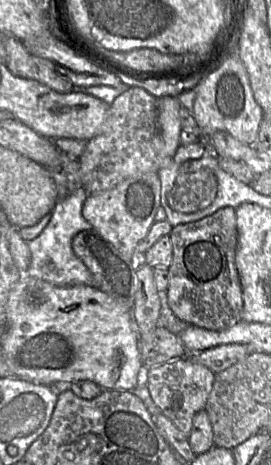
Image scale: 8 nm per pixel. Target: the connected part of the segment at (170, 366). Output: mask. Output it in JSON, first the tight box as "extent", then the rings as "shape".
{"extent":[146,357,215,437],"shape":[[[183,357],[150,368],[146,386],[154,404],[180,432],[188,437],[192,430],[194,415],[205,410],[215,375],[206,366]]]}

